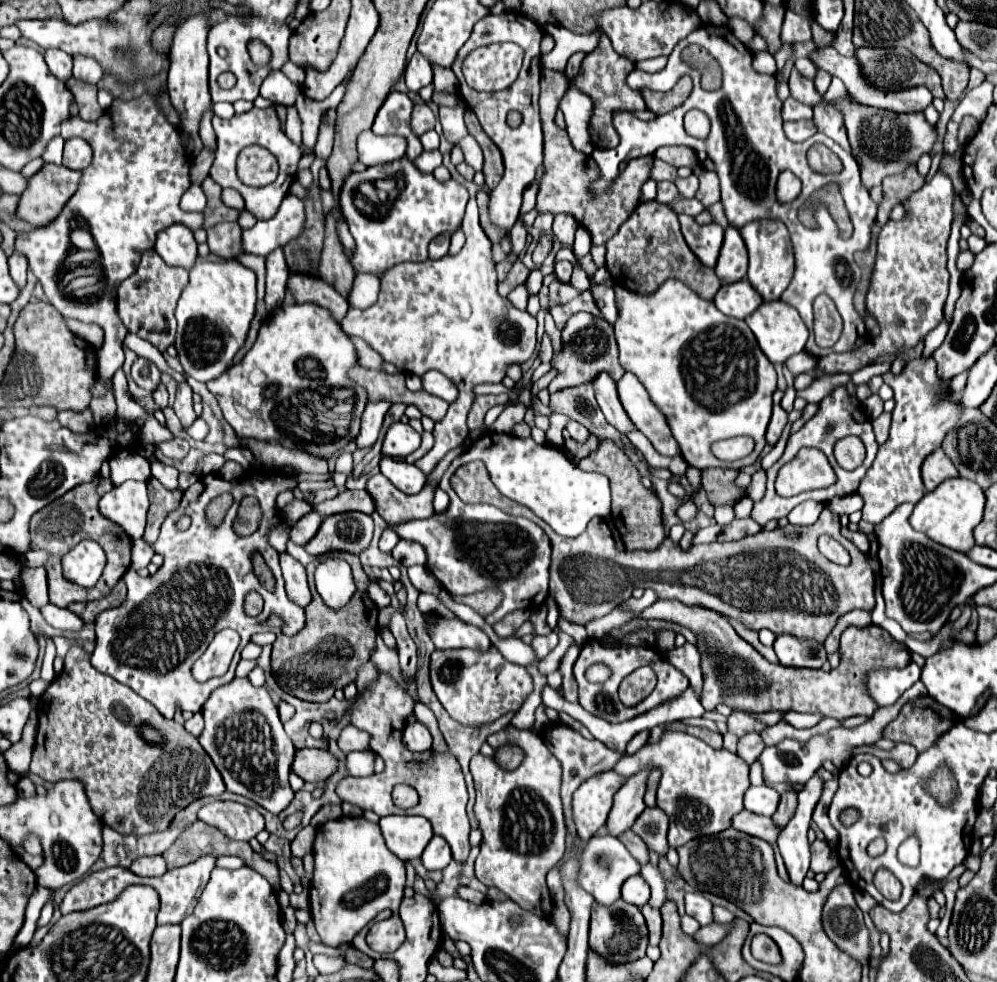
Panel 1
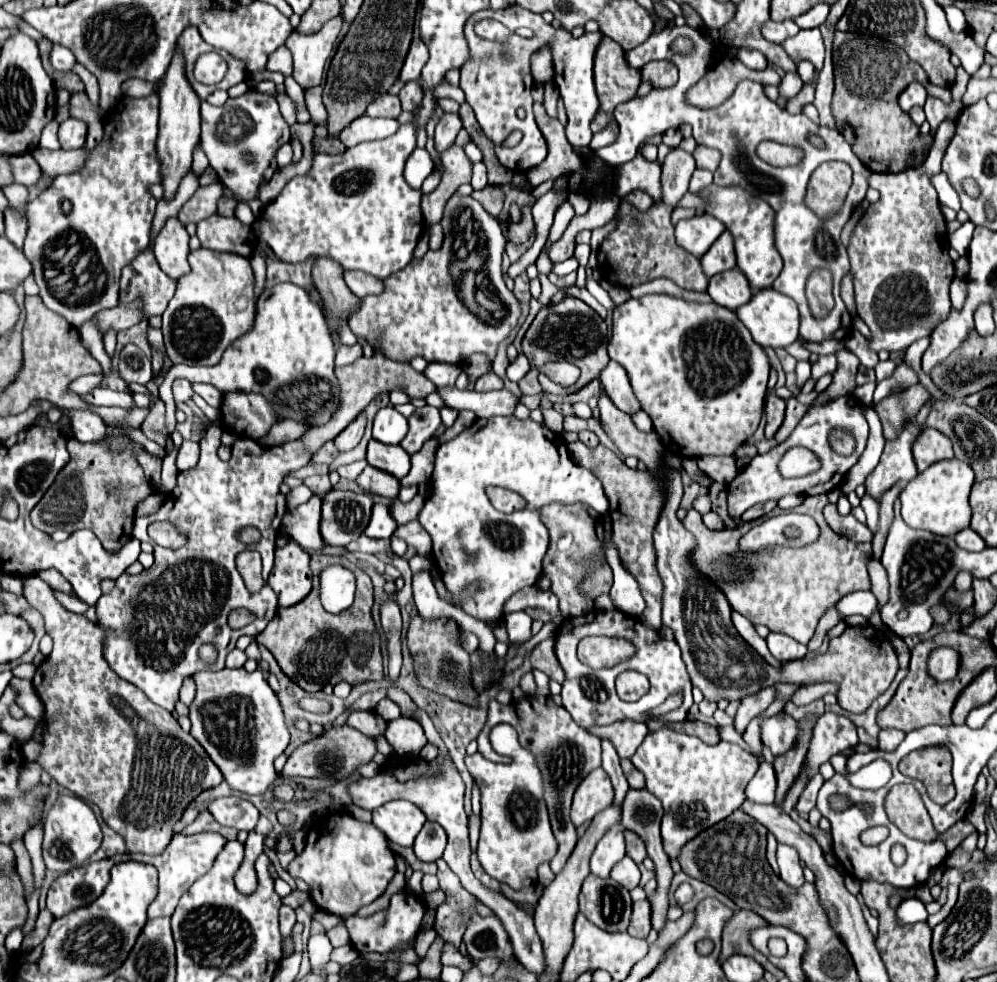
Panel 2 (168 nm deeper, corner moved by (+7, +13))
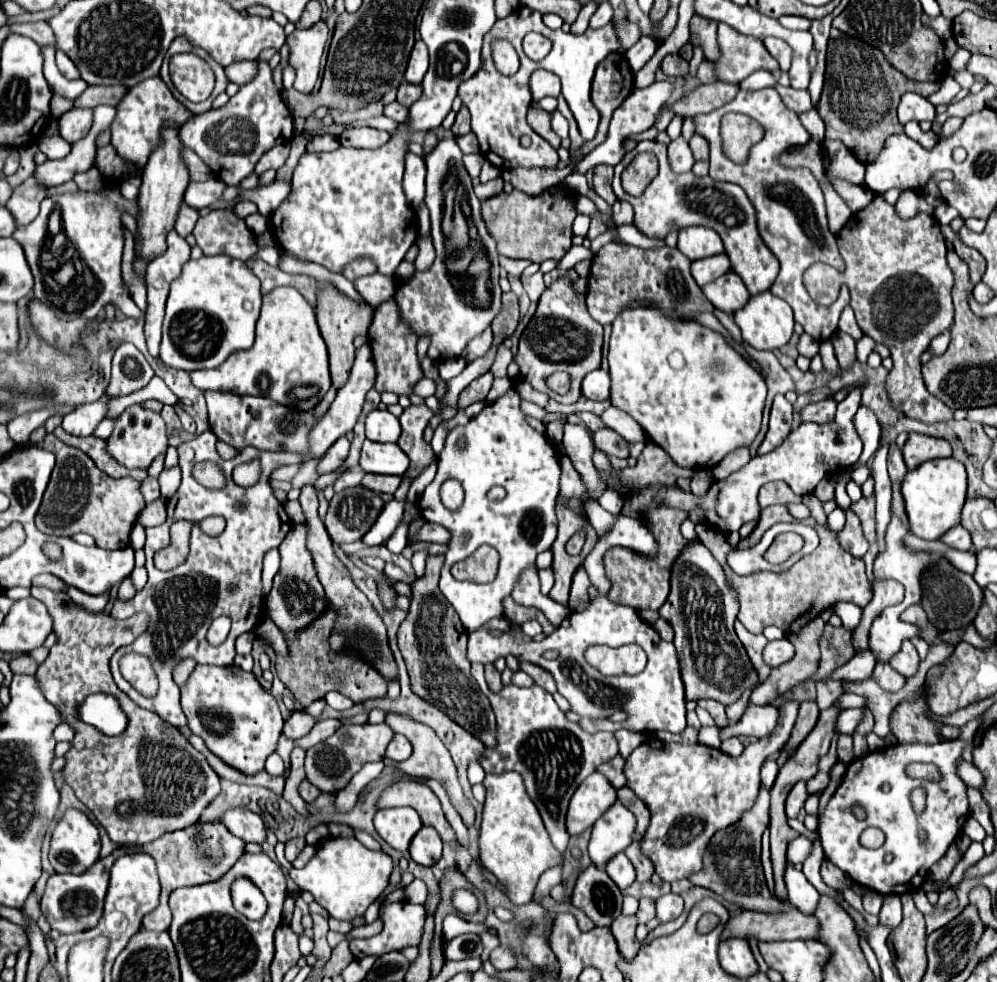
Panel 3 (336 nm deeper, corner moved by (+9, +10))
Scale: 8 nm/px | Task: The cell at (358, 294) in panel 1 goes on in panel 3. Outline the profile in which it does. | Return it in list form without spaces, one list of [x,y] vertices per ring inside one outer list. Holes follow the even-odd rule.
[[[372,273],[372,275],[366,275],[366,277],[358,277],[354,281],[354,287],[368,301],[368,305],[378,307],[380,303],[388,301],[396,293],[396,279],[390,277],[390,275]]]

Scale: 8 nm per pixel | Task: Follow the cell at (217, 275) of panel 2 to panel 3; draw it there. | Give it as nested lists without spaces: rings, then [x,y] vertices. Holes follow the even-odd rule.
[[[202,255],[198,261],[190,259],[184,265],[182,275],[170,285],[166,317],[162,327],[160,359],[174,369],[196,371],[196,369],[214,369],[220,363],[224,363],[230,353],[240,349],[250,349],[254,343],[254,325],[260,313],[260,299],[262,299],[260,281],[246,267],[244,261],[236,261],[226,255],[216,255],[216,257]]]

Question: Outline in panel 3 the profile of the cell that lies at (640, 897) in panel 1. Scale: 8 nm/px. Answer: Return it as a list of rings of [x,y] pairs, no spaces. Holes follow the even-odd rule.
[[[618,853],[614,855],[608,863],[606,863],[606,873],[610,875],[610,879],[620,887],[620,889],[626,889],[634,883],[636,879],[636,871],[630,863],[630,859],[624,855],[624,853]]]

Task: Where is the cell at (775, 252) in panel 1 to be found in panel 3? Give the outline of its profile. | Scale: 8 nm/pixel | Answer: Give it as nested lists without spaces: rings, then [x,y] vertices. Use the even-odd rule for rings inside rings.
[[[640,141],[636,145],[636,149],[632,153],[626,153],[624,159],[616,165],[612,189],[618,199],[628,201],[634,207],[634,225],[646,237],[664,239],[672,231],[672,227],[676,227],[676,229],[694,227],[694,225],[710,227],[722,237],[724,247],[726,247],[726,255],[732,263],[732,271],[736,271],[744,279],[750,295],[758,295],[758,293],[768,291],[772,287],[780,265],[778,265],[778,259],[774,257],[774,253],[760,239],[758,229],[756,229],[756,211],[754,211],[750,199],[746,197],[746,193],[738,185],[724,183],[724,181],[712,181],[708,175],[696,177],[692,171],[674,173],[670,169],[664,143]],[[642,151],[652,151],[658,157],[660,171],[652,179],[652,183],[648,185],[648,189],[644,191],[642,197],[632,197],[620,187],[620,173]]]

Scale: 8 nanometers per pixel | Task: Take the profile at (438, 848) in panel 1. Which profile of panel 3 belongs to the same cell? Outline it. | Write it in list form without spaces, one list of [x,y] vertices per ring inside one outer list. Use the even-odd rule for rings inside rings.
[[[422,827],[410,843],[410,857],[418,865],[432,867],[442,857],[442,839],[432,827]]]

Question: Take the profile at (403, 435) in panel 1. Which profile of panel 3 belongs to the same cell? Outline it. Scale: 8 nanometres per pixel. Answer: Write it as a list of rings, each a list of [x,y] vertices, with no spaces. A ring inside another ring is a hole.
[[[374,409],[366,417],[366,437],[378,443],[396,443],[400,437],[400,421],[390,411]]]

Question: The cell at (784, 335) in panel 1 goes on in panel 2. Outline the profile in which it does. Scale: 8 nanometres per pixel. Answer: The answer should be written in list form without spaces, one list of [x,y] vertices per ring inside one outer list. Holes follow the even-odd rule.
[[[774,288],[768,290],[758,290],[752,300],[748,304],[744,304],[742,308],[736,310],[740,322],[750,330],[752,338],[756,340],[756,344],[764,346],[764,348],[786,348],[792,342],[796,342],[798,336],[798,306],[792,298],[788,298],[786,294],[776,292]]]

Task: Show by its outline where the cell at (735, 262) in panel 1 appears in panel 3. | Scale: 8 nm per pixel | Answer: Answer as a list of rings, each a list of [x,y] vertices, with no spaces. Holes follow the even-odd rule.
[[[722,253],[722,255],[716,255],[716,257],[706,257],[706,259],[698,259],[692,263],[690,271],[692,271],[692,277],[696,279],[696,283],[700,287],[704,287],[706,283],[710,281],[716,281],[720,275],[724,275],[726,271],[730,269],[730,263],[728,263],[728,257]]]

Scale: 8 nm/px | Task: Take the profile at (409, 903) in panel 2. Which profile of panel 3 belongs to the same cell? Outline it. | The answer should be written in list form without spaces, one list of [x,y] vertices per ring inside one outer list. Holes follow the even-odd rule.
[[[382,899],[380,903],[380,911],[378,917],[382,919],[382,931],[370,939],[350,939],[350,951],[356,959],[362,957],[380,957],[384,953],[390,951],[402,951],[408,945],[418,945],[422,931],[424,931],[424,921],[426,921],[426,911],[422,905],[412,905],[408,901],[396,901],[396,903],[388,903],[386,899]]]

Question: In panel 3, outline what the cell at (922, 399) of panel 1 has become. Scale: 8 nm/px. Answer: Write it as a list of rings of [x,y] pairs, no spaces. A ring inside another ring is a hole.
[[[864,335],[864,337],[856,343],[856,357],[858,357],[858,361],[860,361],[860,363],[866,363],[868,355],[874,351],[874,347],[876,347],[876,343],[874,343],[870,337]]]

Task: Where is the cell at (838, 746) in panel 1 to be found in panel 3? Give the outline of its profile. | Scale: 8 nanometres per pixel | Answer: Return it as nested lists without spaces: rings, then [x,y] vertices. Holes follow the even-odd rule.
[[[748,705],[746,713],[736,725],[736,735],[754,735],[762,739],[772,733],[776,721],[778,721],[778,709],[774,705]]]

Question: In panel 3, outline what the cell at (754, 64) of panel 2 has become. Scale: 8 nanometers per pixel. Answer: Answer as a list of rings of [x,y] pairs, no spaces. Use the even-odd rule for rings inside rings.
[[[764,69],[752,73],[750,77],[746,77],[740,83],[740,89],[748,89],[748,91],[756,91],[756,89],[762,89],[762,87],[776,87],[776,79],[772,77],[770,71],[764,71]]]

